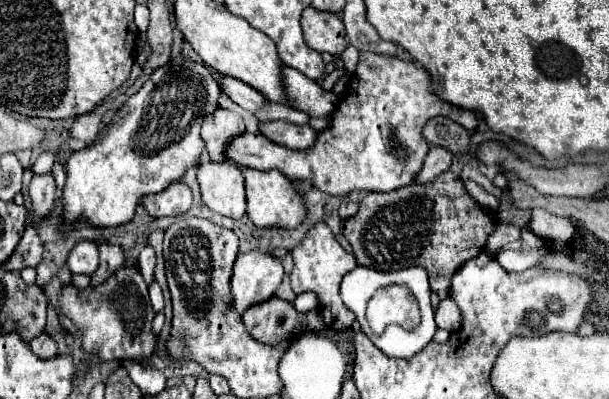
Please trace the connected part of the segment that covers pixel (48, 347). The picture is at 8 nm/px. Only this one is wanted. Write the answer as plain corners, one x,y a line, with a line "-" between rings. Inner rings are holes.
42,331
38,337
34,337
30,341
30,347
34,349
34,353
38,357
54,357
58,353
56,341
54,341
54,337
48,331

